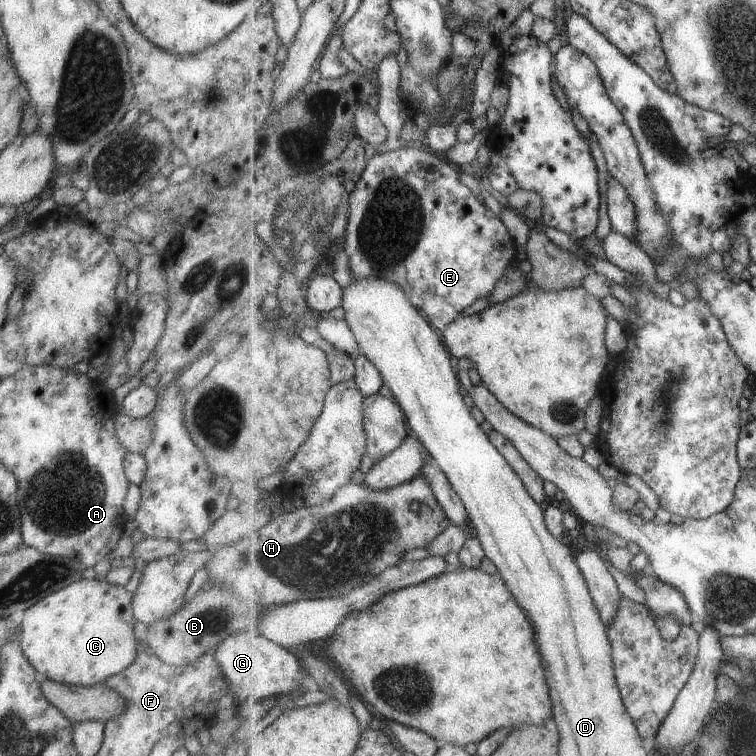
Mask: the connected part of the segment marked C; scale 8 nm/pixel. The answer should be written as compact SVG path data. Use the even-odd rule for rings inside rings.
M87 575L57 592L48 594L19 615L20 649L40 678L73 686L88 687L99 683L125 668L135 656L133 635L132 594L121 585Z

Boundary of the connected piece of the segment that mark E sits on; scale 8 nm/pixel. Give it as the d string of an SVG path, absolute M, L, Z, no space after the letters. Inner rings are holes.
M416 144L399 147L397 150L381 154L375 153L375 156L369 159L355 190L351 193L351 216L348 220L343 242L343 247L347 250L346 254L349 258L349 272L351 272L352 279L384 278L399 283L399 286L407 291L412 304L421 309L430 319L430 323L441 331L444 331L454 320L457 320L462 310L469 308L475 300L486 296L490 297L494 293L499 280L503 278L507 267L511 263L517 262L518 245L506 223L501 218L497 218L495 212L490 210L478 196L475 196L471 188L468 188L459 180L459 173L459 168L447 162L444 157L427 147L423 148Z

